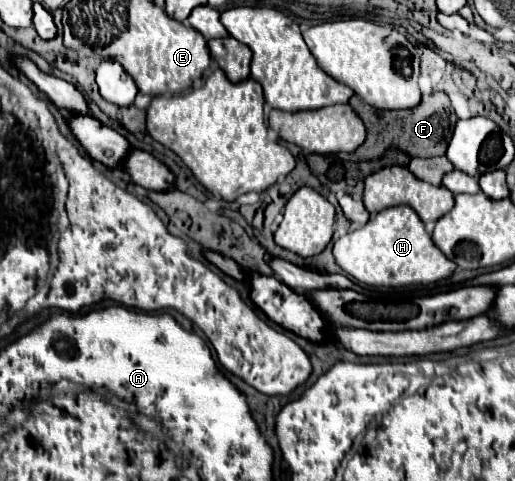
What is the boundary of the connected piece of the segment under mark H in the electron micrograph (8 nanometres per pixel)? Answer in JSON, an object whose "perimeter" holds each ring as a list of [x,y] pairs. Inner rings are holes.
{"perimeter":[[[409,206],[387,208],[371,216],[365,226],[347,232],[333,244],[333,256],[345,274],[367,286],[431,284],[449,278],[455,270],[455,262],[433,244],[431,234],[425,232],[423,222]]]}

